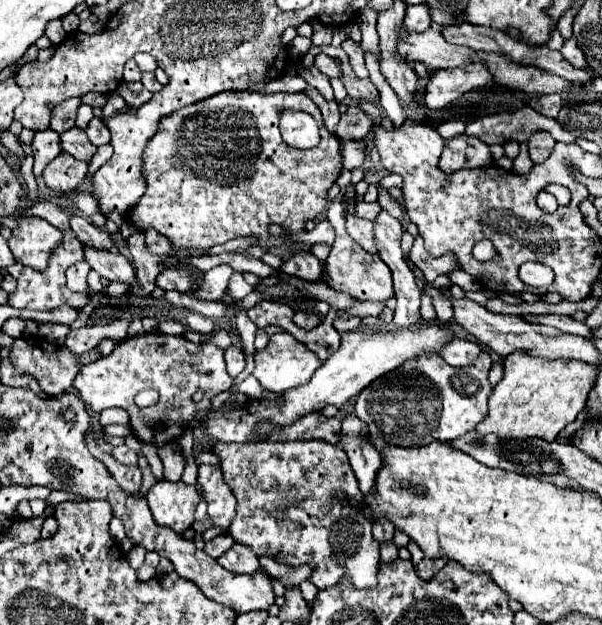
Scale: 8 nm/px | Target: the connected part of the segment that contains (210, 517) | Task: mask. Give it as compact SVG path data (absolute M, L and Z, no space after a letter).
M201 465L197 485L201 487L203 499L207 501L207 517L201 525L221 527L223 531L227 531L235 517L237 499L229 485L223 481L221 469L215 465Z

